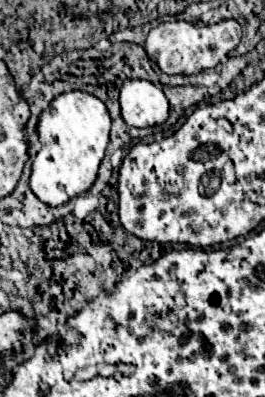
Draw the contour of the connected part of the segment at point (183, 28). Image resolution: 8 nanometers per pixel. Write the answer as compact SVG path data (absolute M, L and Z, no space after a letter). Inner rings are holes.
M224 20L220 24L200 26L196 22L162 22L150 30L144 50L160 66L164 74L200 74L214 68L224 56L228 56L242 38L242 28L236 20Z

